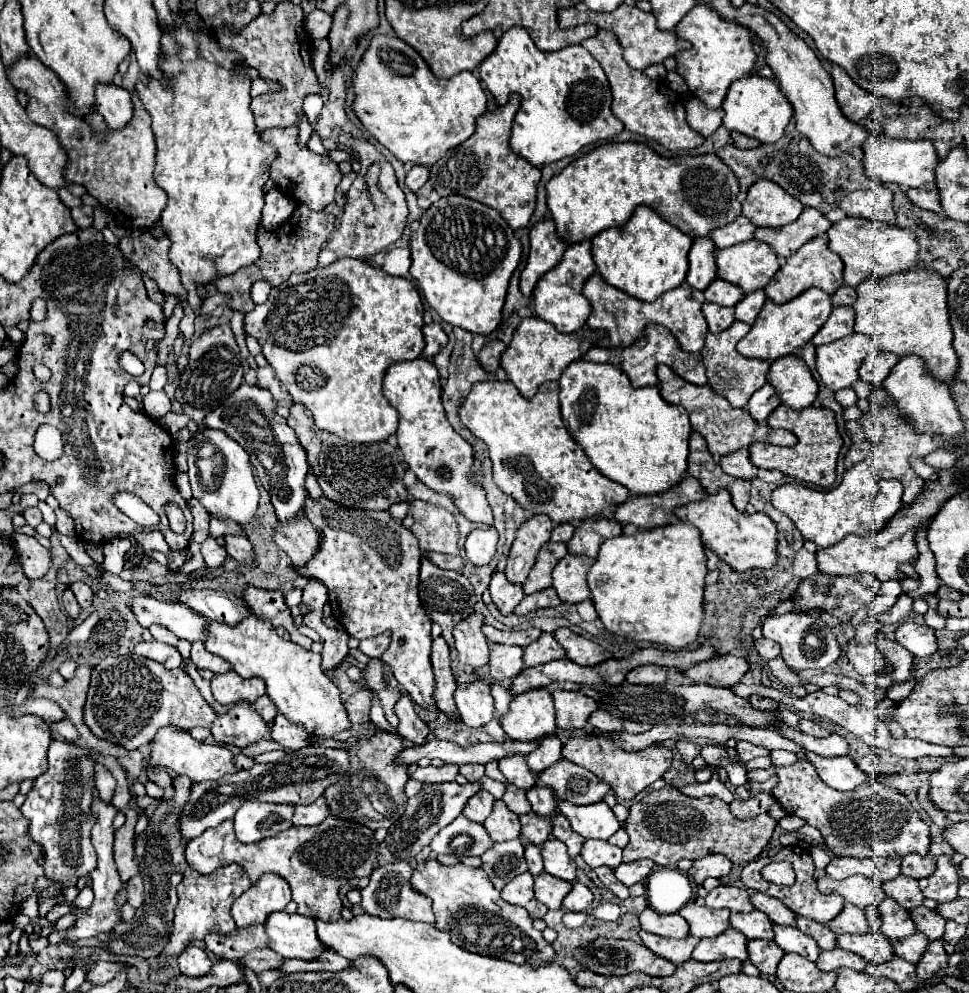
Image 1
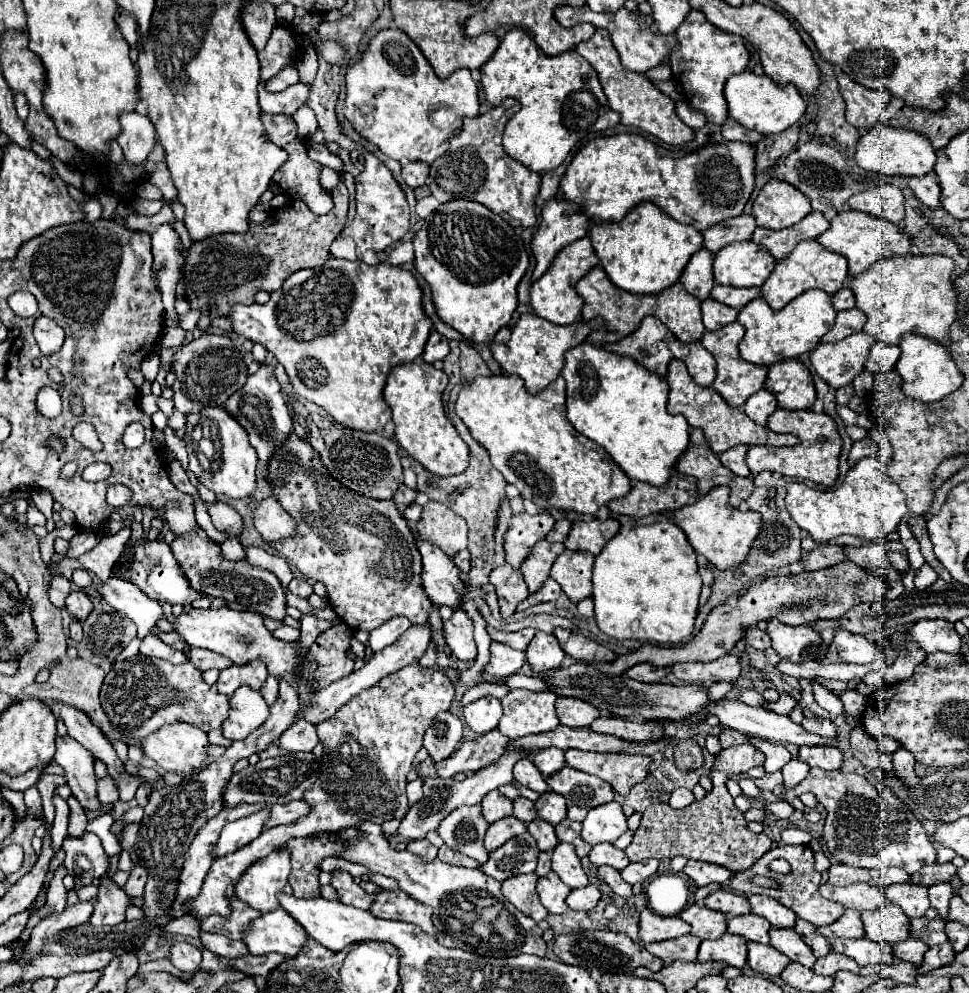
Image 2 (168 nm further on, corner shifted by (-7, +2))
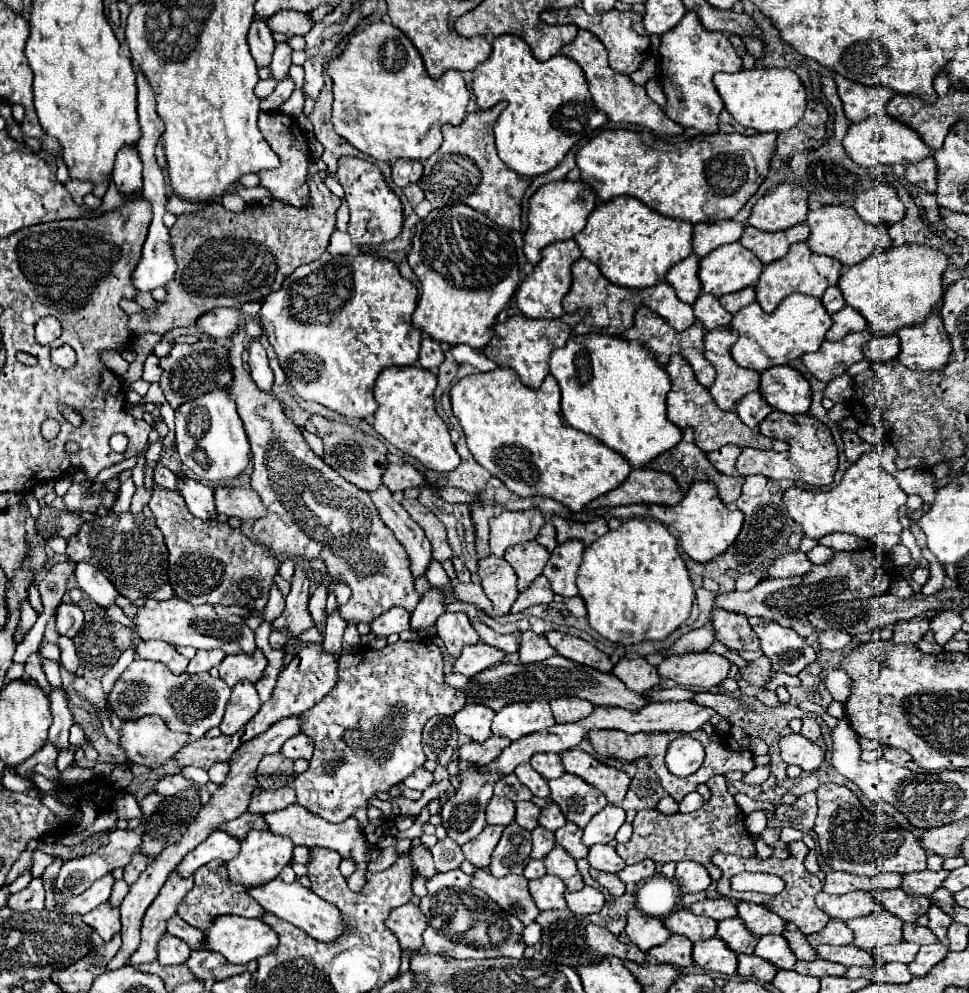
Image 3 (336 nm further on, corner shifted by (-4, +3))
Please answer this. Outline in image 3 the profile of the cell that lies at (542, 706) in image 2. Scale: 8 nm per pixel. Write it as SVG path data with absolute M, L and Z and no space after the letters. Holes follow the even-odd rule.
M546 700L508 704L494 716L492 734L518 740L522 736L550 728L554 724L556 722L552 718L552 710Z

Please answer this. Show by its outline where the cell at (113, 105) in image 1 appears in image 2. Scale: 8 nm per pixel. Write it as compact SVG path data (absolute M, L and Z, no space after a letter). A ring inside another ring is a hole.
M131 111L131 113L121 113L119 123L121 123L121 133L117 137L117 143L123 147L125 159L131 163L145 161L155 143L155 127L149 121L149 117Z

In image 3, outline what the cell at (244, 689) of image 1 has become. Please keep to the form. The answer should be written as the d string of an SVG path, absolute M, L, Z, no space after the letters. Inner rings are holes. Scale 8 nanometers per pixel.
M256 648L254 654L234 654L234 656L226 656L220 664L220 678L232 688L238 680L250 680L252 684L258 682L258 678L262 676L264 668L266 668L268 660L266 656Z

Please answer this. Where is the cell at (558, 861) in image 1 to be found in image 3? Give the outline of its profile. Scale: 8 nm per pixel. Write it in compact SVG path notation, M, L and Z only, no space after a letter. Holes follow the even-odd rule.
M556 846L556 848L546 856L544 864L546 864L546 872L552 874L552 876L562 878L568 890L582 890L582 888L584 888L582 876L580 876L580 872L578 872L578 868L576 868L576 860L574 860L564 848L558 848L558 846Z

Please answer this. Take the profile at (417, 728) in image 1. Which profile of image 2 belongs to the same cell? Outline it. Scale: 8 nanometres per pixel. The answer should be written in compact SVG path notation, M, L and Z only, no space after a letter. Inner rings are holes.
M440 712L423 737L423 747L433 761L447 759L463 739L463 721L450 712Z

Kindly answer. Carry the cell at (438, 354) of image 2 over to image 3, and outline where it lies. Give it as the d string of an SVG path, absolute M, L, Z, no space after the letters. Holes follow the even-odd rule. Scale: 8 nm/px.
M464 204L432 210L416 224L408 264L422 284L412 324L434 340L428 336L422 340L420 366L434 372L444 362L438 342L448 346L468 344L484 350L494 336L492 324L498 312L508 306L520 284L516 248L508 232Z

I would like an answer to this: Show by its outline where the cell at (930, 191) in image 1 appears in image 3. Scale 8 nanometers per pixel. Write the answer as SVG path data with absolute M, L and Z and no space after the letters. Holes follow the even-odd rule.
M926 156L924 160L916 162L916 164L908 164L906 166L906 180L928 190L928 192L936 192L936 162L932 156Z

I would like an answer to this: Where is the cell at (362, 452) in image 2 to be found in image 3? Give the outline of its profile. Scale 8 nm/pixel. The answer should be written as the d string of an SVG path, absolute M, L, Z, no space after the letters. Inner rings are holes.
M310 416L310 426L322 442L324 442L324 462L332 466L340 476L344 476L348 482L356 484L358 488L370 492L370 488L378 488L382 484L382 472L386 470L386 446L374 438L358 430L356 426L344 424L344 422L330 422L322 416Z

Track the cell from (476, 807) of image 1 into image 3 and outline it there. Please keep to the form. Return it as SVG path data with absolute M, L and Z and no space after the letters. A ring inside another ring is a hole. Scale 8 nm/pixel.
M492 796L488 808L486 808L486 820L488 824L500 824L500 826L508 826L514 820L514 802L508 798L500 798L500 796Z

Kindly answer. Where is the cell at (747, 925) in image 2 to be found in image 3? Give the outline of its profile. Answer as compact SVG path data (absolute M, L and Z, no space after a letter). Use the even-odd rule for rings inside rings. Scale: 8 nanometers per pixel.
M728 918L728 920L718 922L716 936L720 940L724 940L726 946L730 950L734 950L736 954L752 954L754 952L756 936L750 936L750 932L746 932L746 928L742 928L742 920L738 920L738 918Z

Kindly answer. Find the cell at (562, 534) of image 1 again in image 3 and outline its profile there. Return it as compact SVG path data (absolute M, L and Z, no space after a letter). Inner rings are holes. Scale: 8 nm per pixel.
M546 520L546 524L542 526L542 530L538 532L536 542L542 544L548 552L552 552L556 548L556 532L554 532L554 526L550 524L550 520Z

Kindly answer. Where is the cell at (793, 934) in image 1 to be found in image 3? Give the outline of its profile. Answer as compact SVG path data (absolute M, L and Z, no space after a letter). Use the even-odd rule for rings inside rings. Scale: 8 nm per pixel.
M762 936L758 938L758 944L754 948L754 954L768 960L780 970L792 970L796 964L796 956L786 946L786 940L782 936Z

